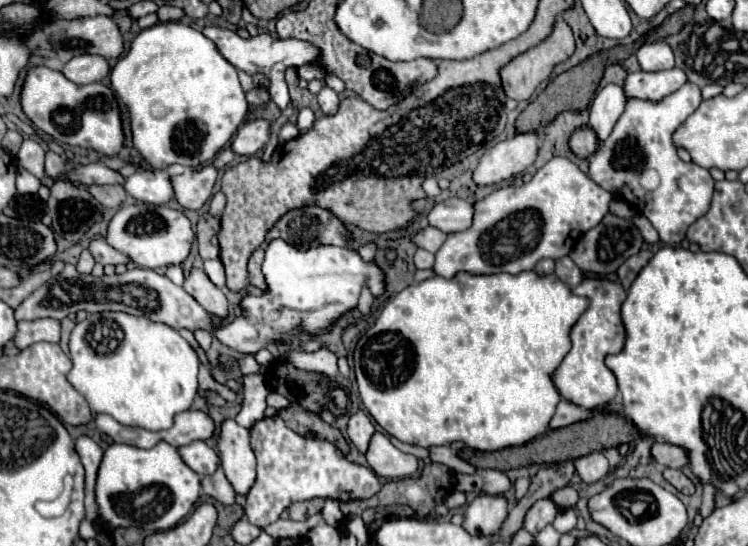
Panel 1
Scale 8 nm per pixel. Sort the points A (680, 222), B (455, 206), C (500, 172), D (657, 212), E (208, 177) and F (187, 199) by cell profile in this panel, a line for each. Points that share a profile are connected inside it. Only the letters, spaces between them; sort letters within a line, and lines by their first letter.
A D
B
C
E F

